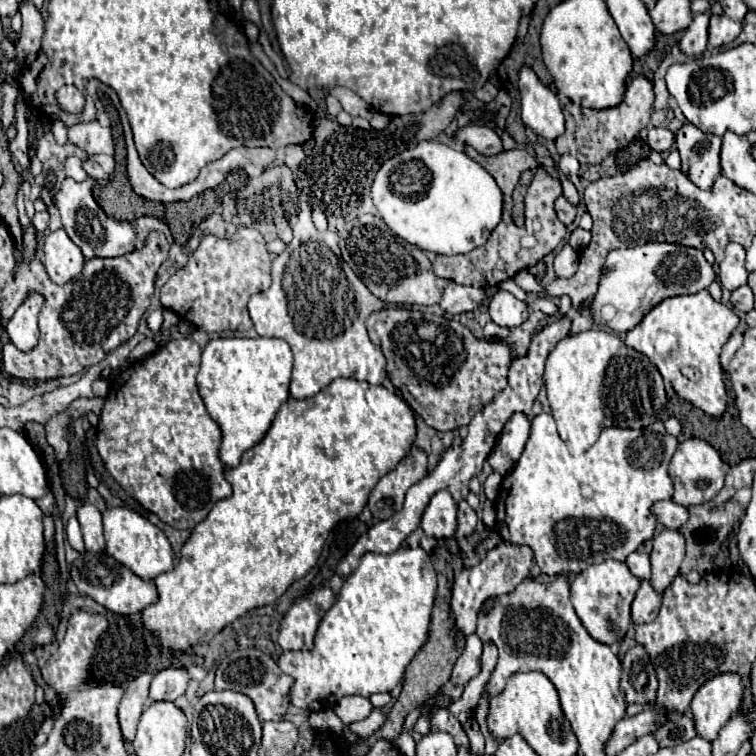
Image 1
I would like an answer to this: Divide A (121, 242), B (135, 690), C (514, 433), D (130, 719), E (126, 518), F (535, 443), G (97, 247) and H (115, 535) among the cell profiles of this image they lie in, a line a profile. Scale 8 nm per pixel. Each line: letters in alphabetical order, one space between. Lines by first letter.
A G
B D
C
E H
F

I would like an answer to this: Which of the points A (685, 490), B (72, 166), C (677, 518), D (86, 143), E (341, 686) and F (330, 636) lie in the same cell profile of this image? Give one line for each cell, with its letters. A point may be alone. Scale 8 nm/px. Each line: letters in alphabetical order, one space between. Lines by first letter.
A
B
C
D
E F

